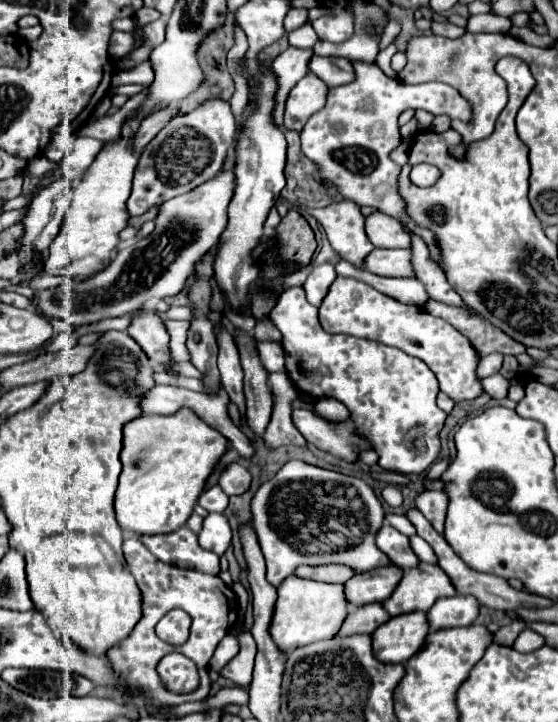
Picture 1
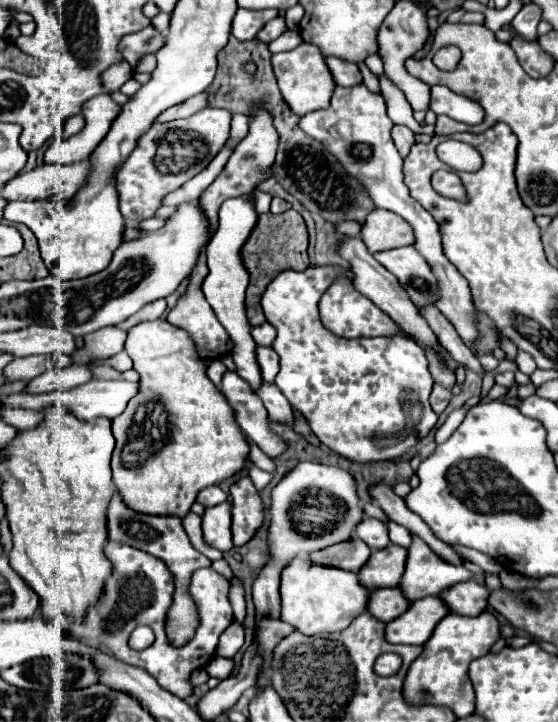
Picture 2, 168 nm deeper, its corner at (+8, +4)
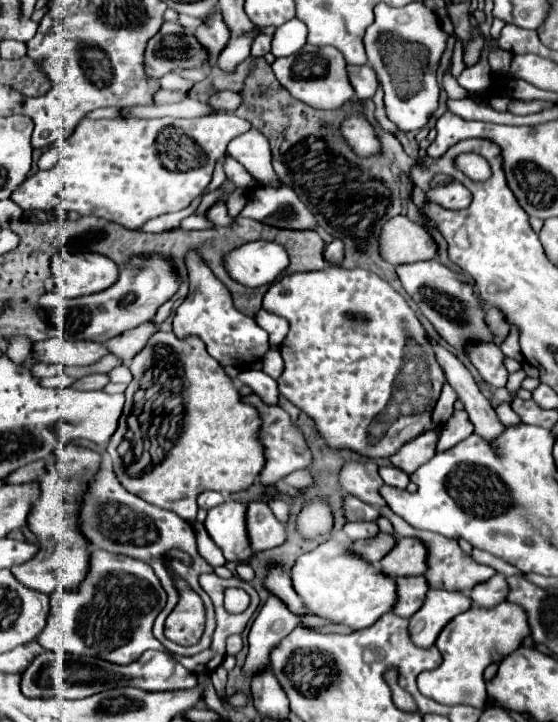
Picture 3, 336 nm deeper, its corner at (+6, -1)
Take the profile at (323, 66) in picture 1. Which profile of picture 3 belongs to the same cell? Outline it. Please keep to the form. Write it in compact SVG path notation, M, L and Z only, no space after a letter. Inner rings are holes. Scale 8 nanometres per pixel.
M348 65L346 69L348 69L350 83L356 91L356 97L358 99L372 99L376 93L376 87L378 87L378 79L376 79L374 69L370 65L362 65L362 67Z

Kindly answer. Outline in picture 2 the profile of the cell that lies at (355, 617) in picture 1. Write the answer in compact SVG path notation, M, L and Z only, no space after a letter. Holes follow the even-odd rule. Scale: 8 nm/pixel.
M398 586L374 590L368 602L368 610L372 612L372 616L384 622L390 622L400 614L404 614L408 606L410 606L410 600L404 596L404 592Z

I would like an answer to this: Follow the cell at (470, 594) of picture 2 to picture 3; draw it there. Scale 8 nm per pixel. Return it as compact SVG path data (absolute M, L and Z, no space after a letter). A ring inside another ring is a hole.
M494 575L490 581L478 583L468 593L468 597L472 597L474 607L490 607L490 605L498 605L504 601L504 597L508 593L506 589L508 589L506 579L502 575Z

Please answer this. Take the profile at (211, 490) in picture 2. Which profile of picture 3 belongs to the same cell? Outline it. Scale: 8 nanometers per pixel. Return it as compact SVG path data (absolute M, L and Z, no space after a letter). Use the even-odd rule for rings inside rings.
M204 491L200 497L198 497L198 507L200 509L212 509L214 505L220 505L224 503L224 497L216 491Z

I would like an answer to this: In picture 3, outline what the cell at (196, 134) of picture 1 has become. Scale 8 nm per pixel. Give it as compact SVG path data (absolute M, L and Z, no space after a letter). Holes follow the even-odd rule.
M210 113L210 115L204 115L204 117L196 117L196 119L192 119L192 121L190 121L190 119L174 119L174 117L160 117L160 119L98 119L98 121L84 119L84 121L80 121L80 125L76 127L76 131L74 131L70 137L66 137L66 139L62 139L62 141L58 143L62 157L60 157L60 161L54 165L54 169L38 171L36 175L28 177L28 179L10 195L10 199L12 199L14 203L18 203L24 211L28 211L28 209L50 211L50 209L54 209L54 207L58 207L58 205L66 205L68 211L76 211L76 213L80 213L80 215L96 215L96 217L104 217L104 219L108 219L108 221L116 221L116 223L120 223L120 225L124 225L124 227L130 227L130 229L140 229L146 221L150 221L150 219L154 219L154 217L160 217L160 215L166 215L166 213L174 213L174 211L186 209L186 207L192 203L192 199L198 197L198 195L208 187L208 183L210 183L210 179L212 179L212 173L214 173L214 165L216 165L216 161L226 153L228 143L230 143L234 137L246 133L248 129L250 129L250 123L248 123L246 119L236 117L234 113Z

